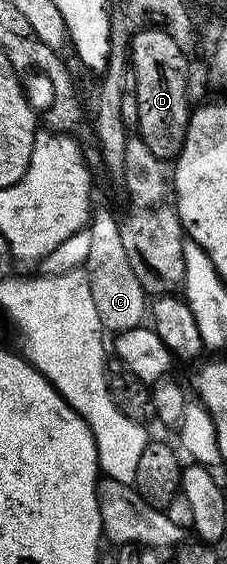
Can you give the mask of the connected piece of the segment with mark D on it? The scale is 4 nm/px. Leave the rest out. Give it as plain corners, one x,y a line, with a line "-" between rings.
144,26
129,39
129,71
133,76
133,90
137,97
137,135
149,145
149,153
164,161
178,156
187,136
189,106
187,107
188,56
158,27

